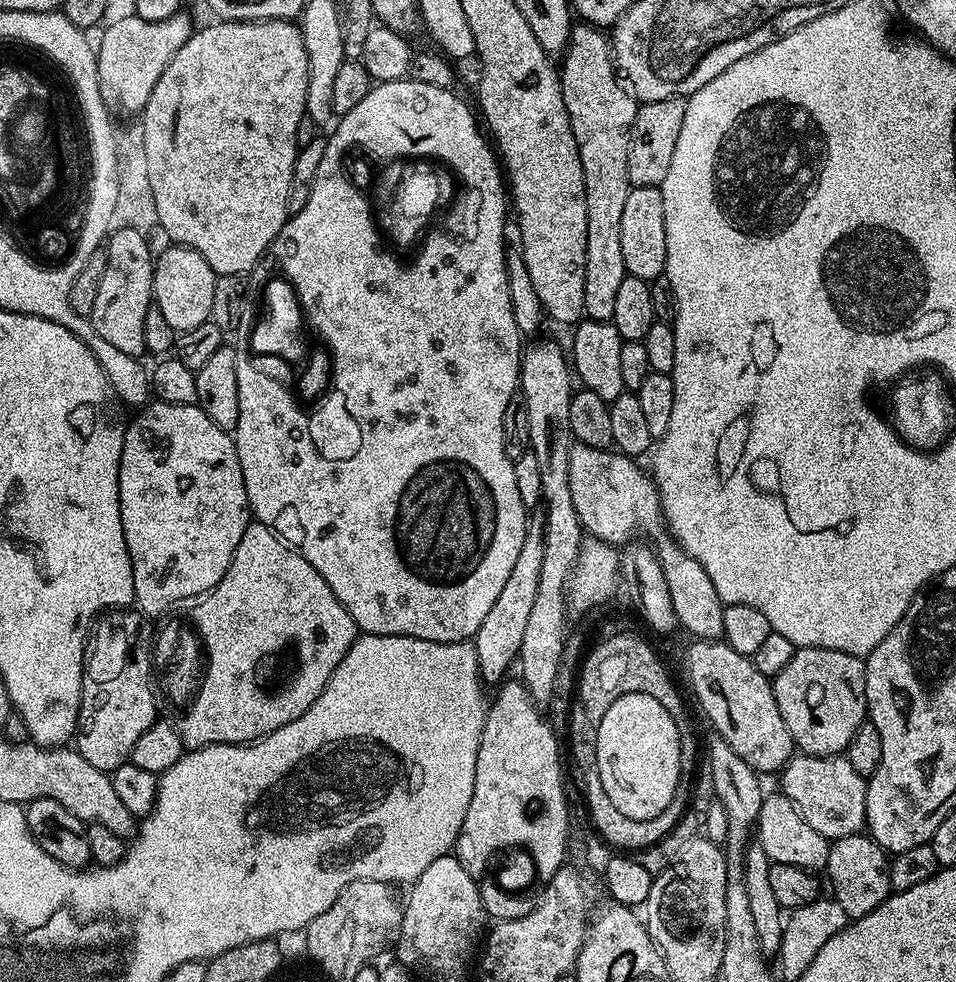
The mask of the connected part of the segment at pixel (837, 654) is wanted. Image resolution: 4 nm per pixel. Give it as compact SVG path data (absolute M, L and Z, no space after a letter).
M797 648L794 658L786 662L786 670L772 680L772 689L793 745L805 756L847 753L850 738L866 723L866 674L859 656L829 648Z

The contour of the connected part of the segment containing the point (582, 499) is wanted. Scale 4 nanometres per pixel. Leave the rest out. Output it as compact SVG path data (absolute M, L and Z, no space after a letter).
M573 443L568 454L568 473L570 474L570 498L574 498L574 510L583 525L589 526L595 535L606 544L623 546L633 539L628 527L639 516L660 516L660 493L655 480L647 471L639 468L635 459L629 458L615 450L598 450L594 446Z

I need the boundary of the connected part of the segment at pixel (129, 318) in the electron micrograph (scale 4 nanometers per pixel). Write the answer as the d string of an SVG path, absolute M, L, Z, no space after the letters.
M123 226L117 227L107 237L106 251L108 253L106 270L102 270L102 282L98 282L98 294L94 298L90 317L92 329L102 334L102 338L110 346L122 350L122 354L140 358L145 355L148 347L146 310L154 303L152 299L154 254L149 251L141 236Z

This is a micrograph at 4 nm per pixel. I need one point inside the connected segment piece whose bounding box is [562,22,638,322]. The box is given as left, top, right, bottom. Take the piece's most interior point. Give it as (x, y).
(601, 111)

